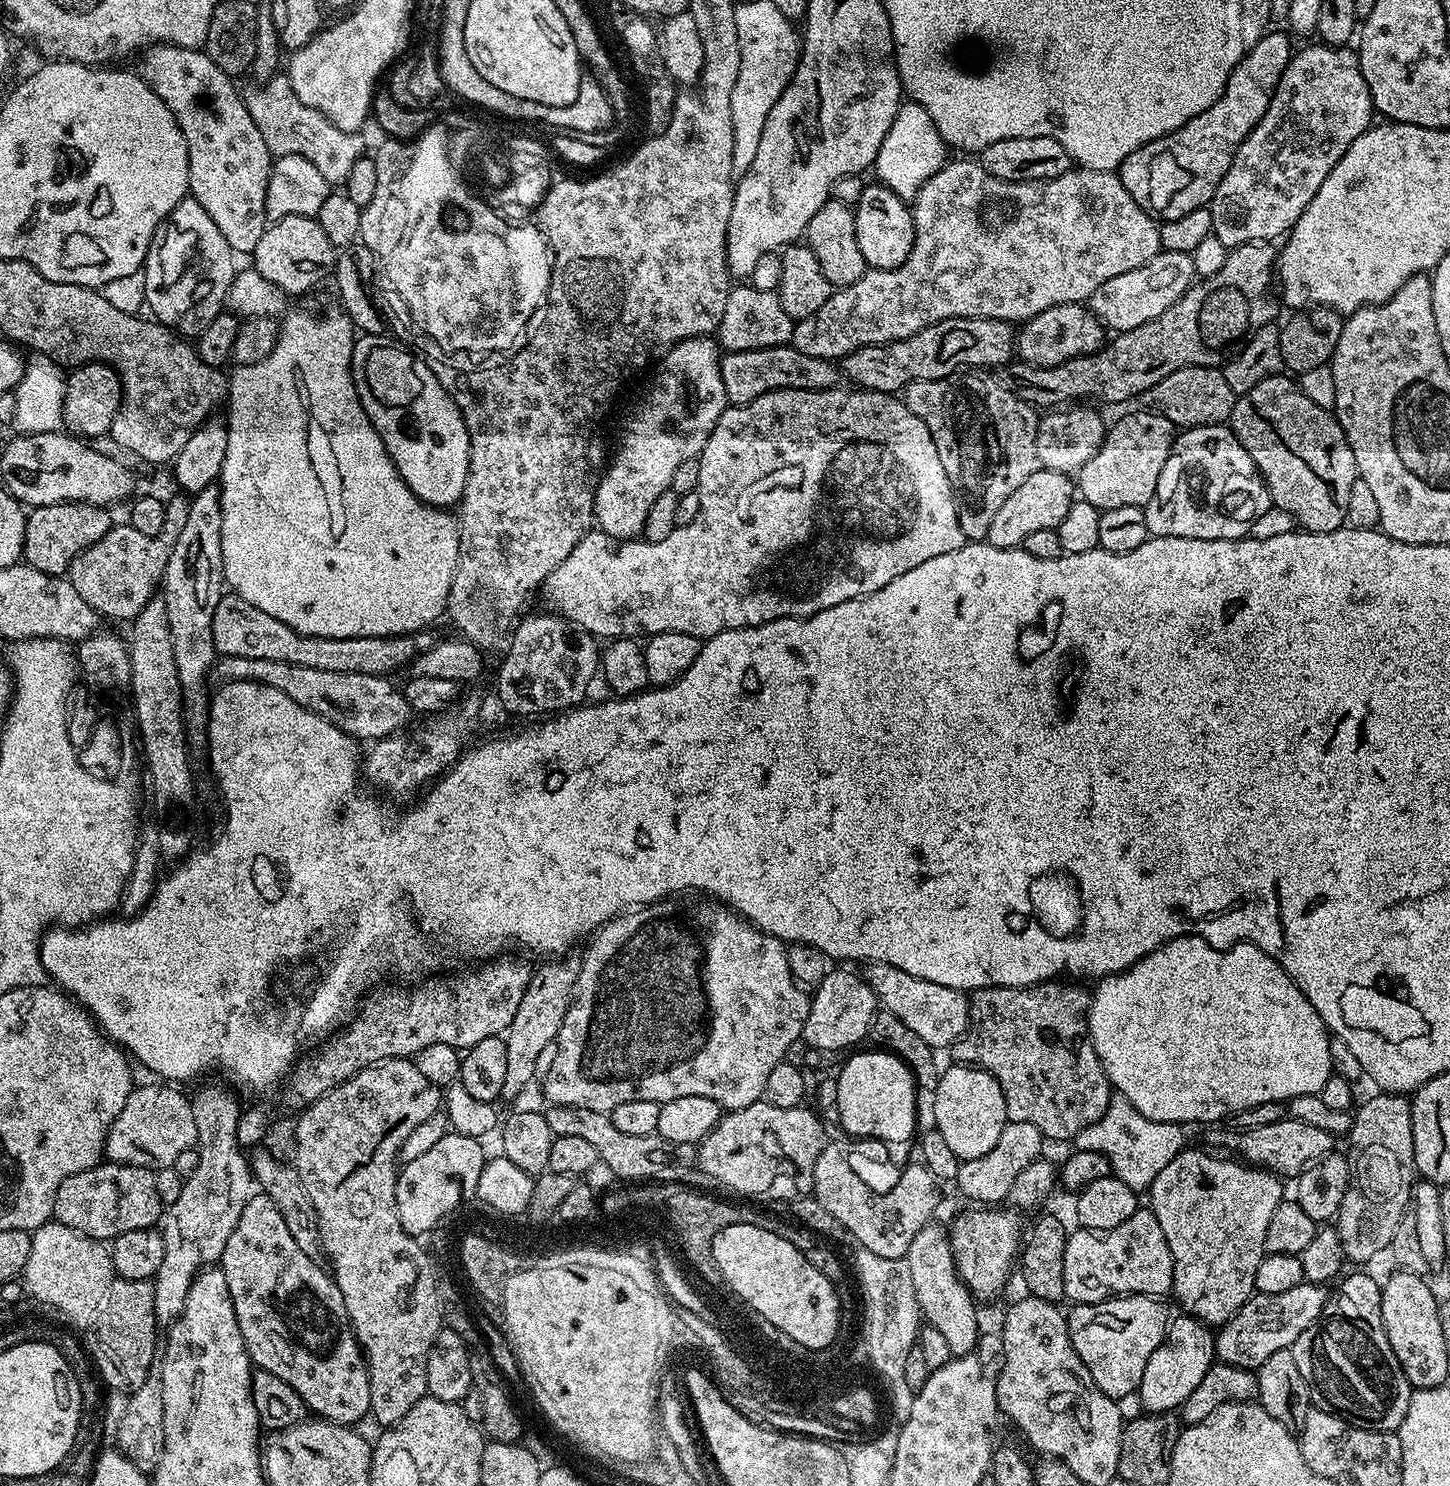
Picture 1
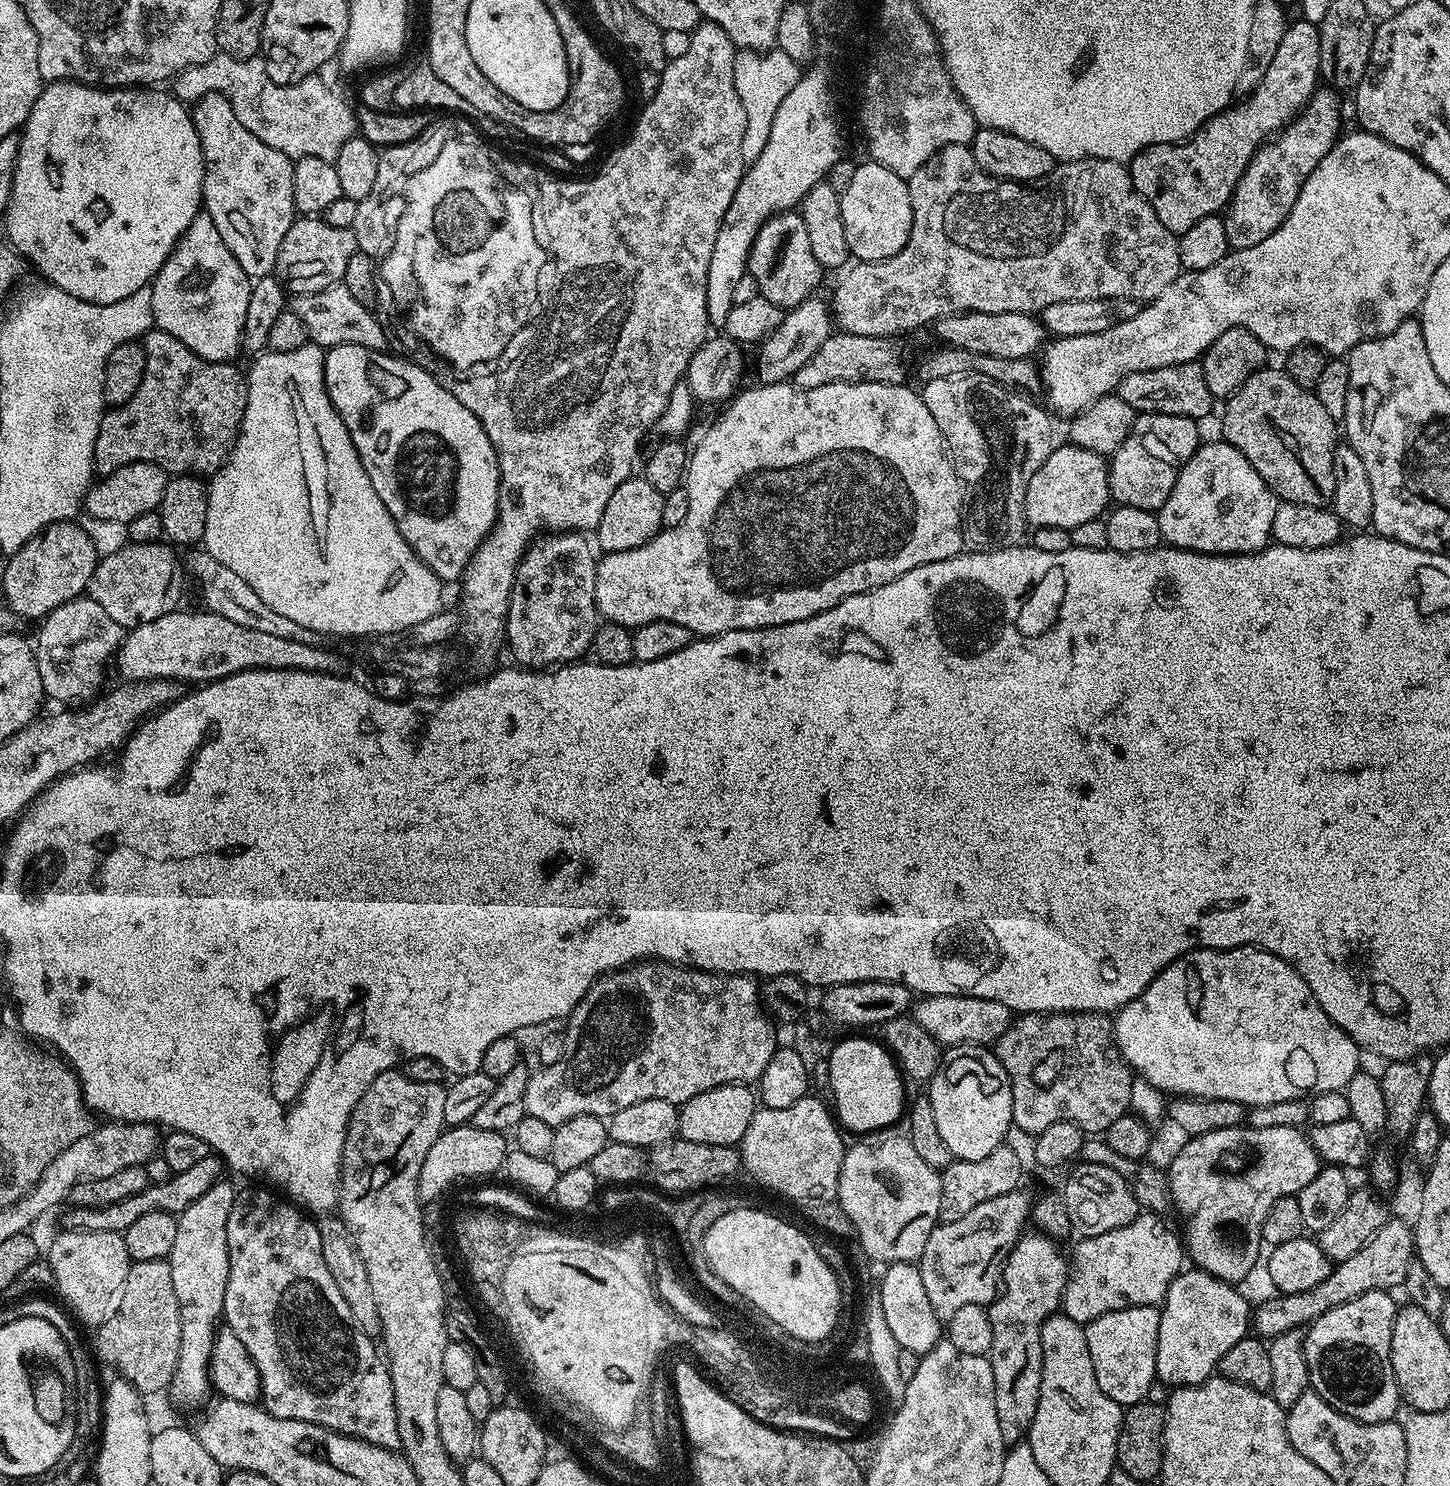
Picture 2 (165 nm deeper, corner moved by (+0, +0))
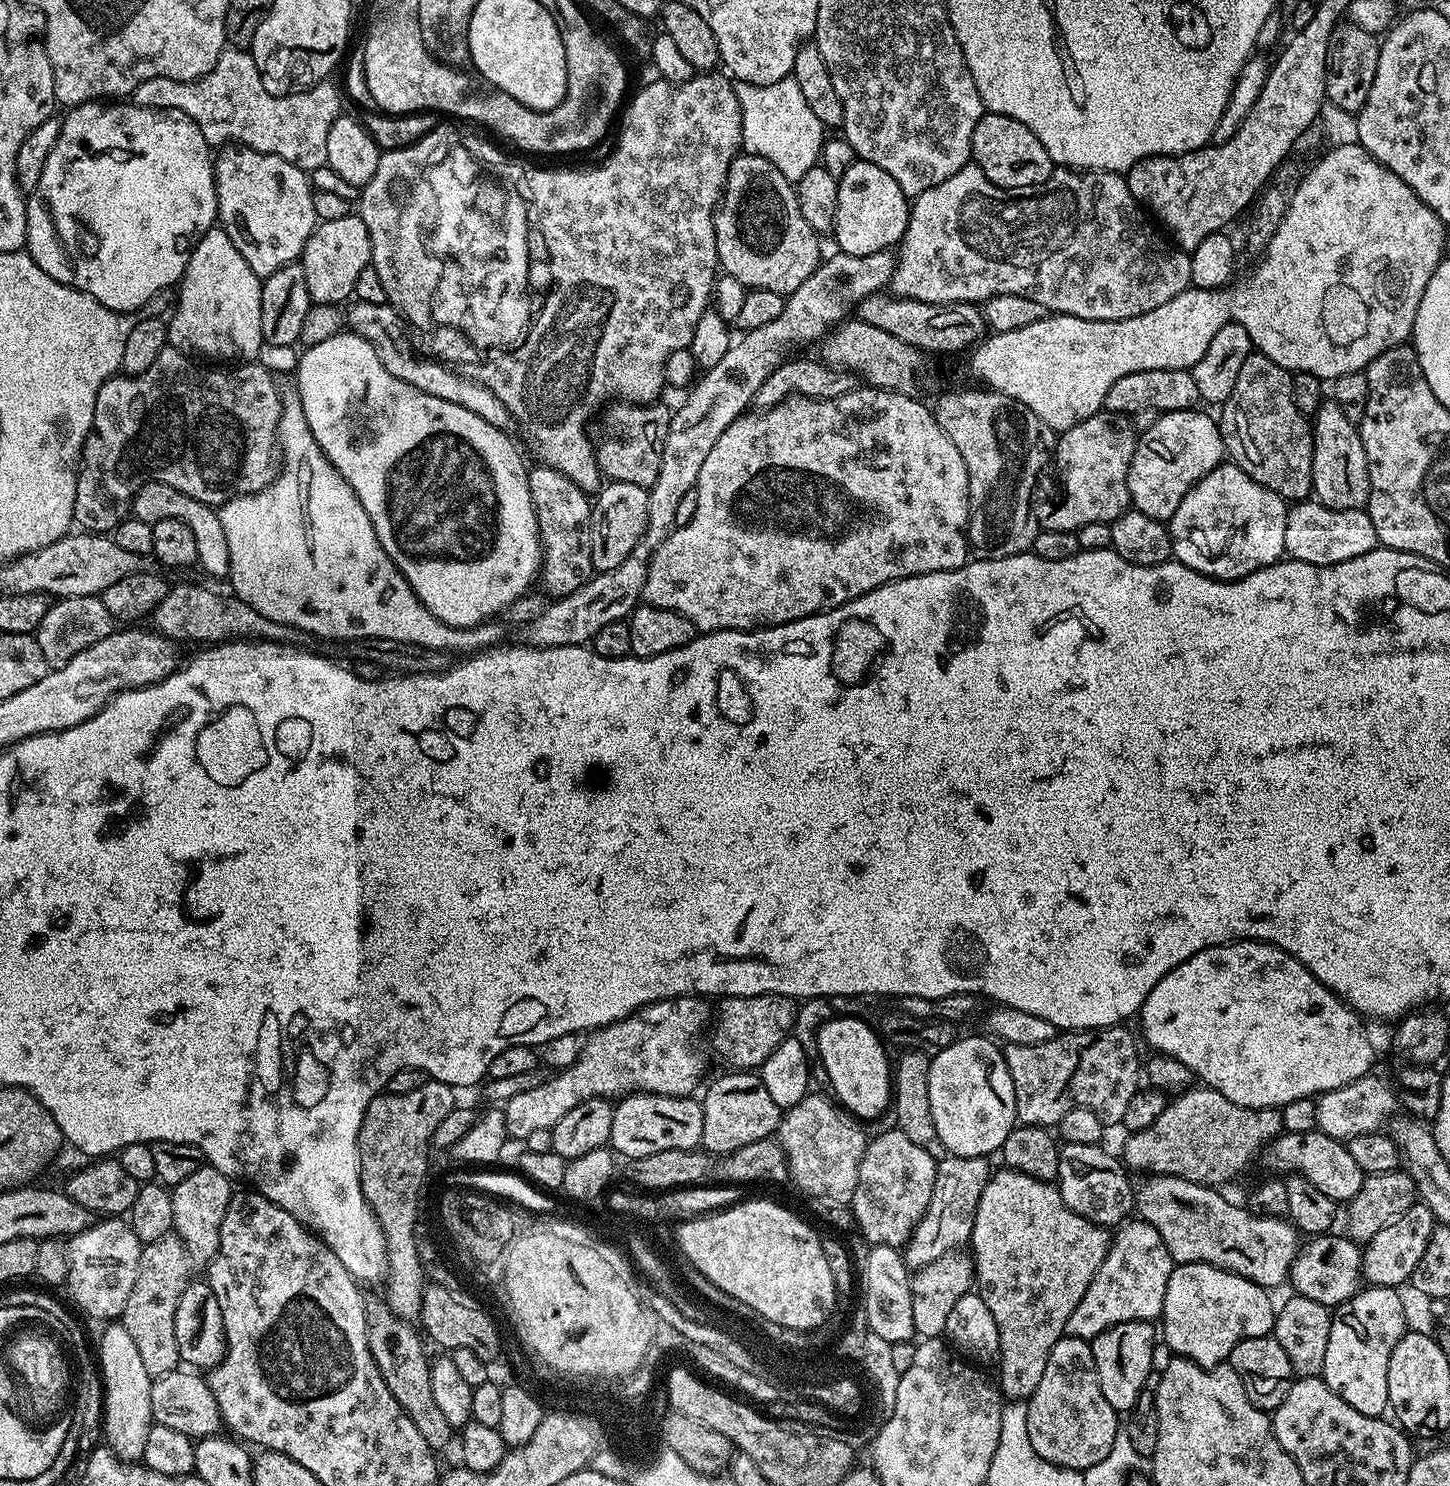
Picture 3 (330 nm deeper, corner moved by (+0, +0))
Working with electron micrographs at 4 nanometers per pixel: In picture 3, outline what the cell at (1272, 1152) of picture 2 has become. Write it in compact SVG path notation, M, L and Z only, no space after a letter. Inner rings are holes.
M1313 1130L1311 1132L1284 1132L1271 1141L1272 1164L1281 1168L1284 1174L1299 1174L1310 1178L1322 1194L1337 1202L1347 1202L1362 1190L1362 1182L1366 1173L1360 1169L1358 1162L1350 1154L1347 1143L1328 1136L1325 1132Z

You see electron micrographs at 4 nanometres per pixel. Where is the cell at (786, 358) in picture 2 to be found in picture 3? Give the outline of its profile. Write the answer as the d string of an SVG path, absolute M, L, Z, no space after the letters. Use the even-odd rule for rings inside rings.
M837 251L835 255L829 260L827 257L816 272L810 274L810 278L806 278L806 282L802 282L802 286L798 286L798 290L794 290L785 299L782 314L778 314L774 322L766 322L766 326L758 326L753 332L744 332L741 340L737 339L726 350L722 362L707 369L691 385L686 394L689 395L681 406L675 407L668 427L666 445L663 446L662 464L648 491L646 530L630 558L626 558L625 562L612 570L595 573L571 592L574 596L580 596L580 636L572 632L572 640L560 640L562 645L582 646L589 643L603 626L625 619L637 607L644 592L648 563L657 546L675 528L679 501L684 494L695 489L702 463L718 438L737 417L749 409L747 406L753 403L758 386L766 382L774 362L781 359L780 351L784 347L790 347L792 343L804 344L807 340L816 339L819 341L833 325L845 319L844 311L851 304L852 307L859 305L865 296L889 287L897 262L897 257L891 251L865 256ZM588 592L592 592L592 604L588 604L588 612L584 612L584 596L588 596Z

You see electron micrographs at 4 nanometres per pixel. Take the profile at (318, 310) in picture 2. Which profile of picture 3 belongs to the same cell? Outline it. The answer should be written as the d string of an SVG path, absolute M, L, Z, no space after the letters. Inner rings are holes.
M356 300L353 305L353 308L347 309L346 312L347 327L374 346L382 366L386 366L386 370L390 370L394 378L422 390L422 394L430 394L430 398L442 398L446 402L454 402L454 406L466 406L466 410L478 414L478 418L486 418L490 426L501 430L511 429L511 424L514 424L512 411L499 400L494 390L487 388L481 380L431 355L416 356L415 350L412 349L412 340L408 337L409 329L406 327L406 321L391 304L375 304Z

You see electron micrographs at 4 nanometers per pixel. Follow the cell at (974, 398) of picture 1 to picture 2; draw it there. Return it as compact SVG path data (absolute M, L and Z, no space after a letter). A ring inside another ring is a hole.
M972 373L927 380L920 392L926 402L926 410L930 410L934 422L938 422L938 430L944 437L948 455L956 467L957 476L960 477L964 493L960 529L964 535L965 549L973 552L996 552L1000 548L1017 547L1023 541L1020 539L1023 536L1025 539L1026 536L1024 507L1030 478L1038 474L1038 466L1046 462L1054 447L1053 417L1043 407L1040 409L1029 397L1022 396L1019 392L1010 392L1000 383Z

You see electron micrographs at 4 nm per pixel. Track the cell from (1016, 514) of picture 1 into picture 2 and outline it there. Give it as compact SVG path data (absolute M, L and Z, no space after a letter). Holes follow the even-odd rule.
M1064 442L1061 448L1060 445L1053 447L1046 462L1038 466L1038 474L1030 478L1024 507L1025 521L1037 528L1058 526L1071 530L1082 526L1082 522L1101 519L1110 504L1108 466L1109 461L1103 455L1074 443Z

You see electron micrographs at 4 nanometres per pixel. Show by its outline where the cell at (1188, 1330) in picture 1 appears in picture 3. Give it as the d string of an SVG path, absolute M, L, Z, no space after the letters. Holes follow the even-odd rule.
M1176 1264L1170 1274L1170 1282L1166 1286L1166 1302L1164 1303L1164 1315L1162 1323L1164 1323L1164 1332L1162 1328L1163 1343L1168 1344L1169 1350L1177 1356L1184 1356L1187 1360L1192 1360L1198 1366L1203 1368L1214 1368L1218 1364L1223 1364L1227 1361L1229 1354L1234 1350L1234 1346L1240 1340L1245 1340L1247 1336L1250 1338L1258 1338L1259 1336L1267 1336L1274 1328L1274 1304L1272 1308L1272 1300L1267 1291L1261 1288L1260 1285L1248 1280L1245 1276L1240 1276L1236 1272L1227 1272L1221 1268L1215 1268L1209 1264Z

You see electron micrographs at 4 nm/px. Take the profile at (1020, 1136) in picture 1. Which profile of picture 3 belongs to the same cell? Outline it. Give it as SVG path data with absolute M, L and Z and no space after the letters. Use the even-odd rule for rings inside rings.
M951 1154L936 1161L936 1177L930 1202L912 1237L902 1248L903 1260L909 1269L917 1270L930 1266L930 1262L938 1262L938 1258L947 1256L949 1252L963 1249L971 1241L978 1198L982 1194L985 1182L990 1178L988 1163L989 1161L983 1156Z

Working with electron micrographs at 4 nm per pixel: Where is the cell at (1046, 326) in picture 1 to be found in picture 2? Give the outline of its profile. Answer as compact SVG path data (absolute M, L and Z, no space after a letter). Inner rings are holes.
M959 312L956 316L943 316L935 321L936 336L947 347L961 348L967 352L990 354L994 358L1027 360L1035 357L1045 343L1046 329L1035 315L1026 312Z

